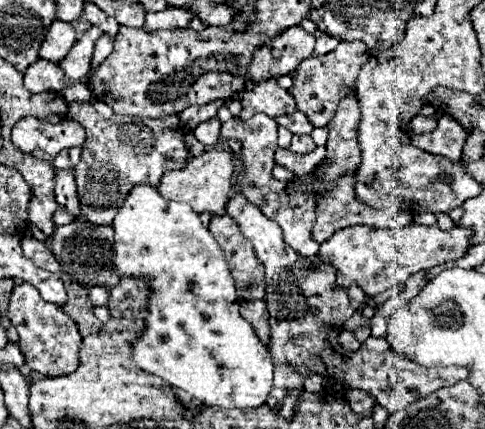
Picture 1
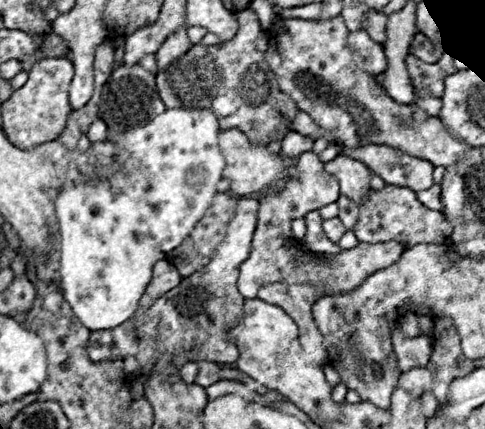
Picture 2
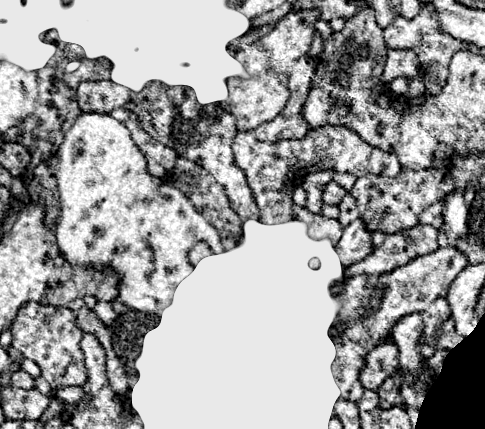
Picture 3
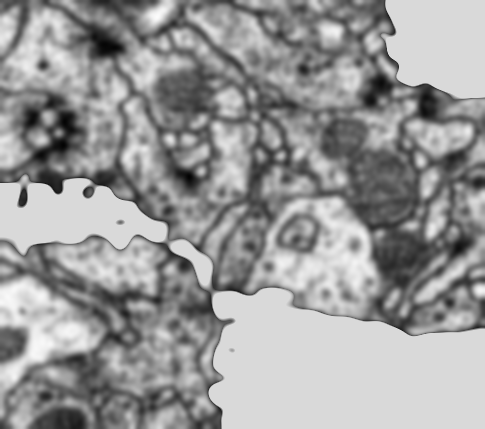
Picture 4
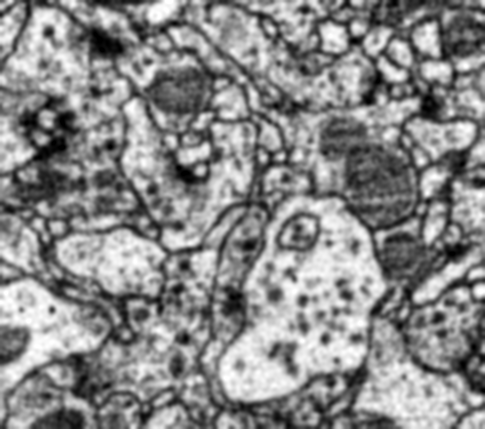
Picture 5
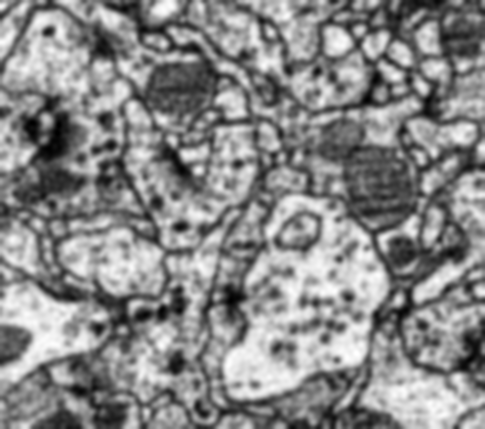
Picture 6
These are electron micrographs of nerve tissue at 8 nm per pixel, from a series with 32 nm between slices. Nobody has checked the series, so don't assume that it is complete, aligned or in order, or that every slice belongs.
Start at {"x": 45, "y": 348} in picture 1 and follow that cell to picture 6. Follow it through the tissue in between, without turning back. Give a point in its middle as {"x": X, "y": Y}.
{"x": 448, "y": 332}

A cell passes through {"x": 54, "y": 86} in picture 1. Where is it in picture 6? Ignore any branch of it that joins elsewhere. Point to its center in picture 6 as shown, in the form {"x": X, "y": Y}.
{"x": 439, "y": 71}

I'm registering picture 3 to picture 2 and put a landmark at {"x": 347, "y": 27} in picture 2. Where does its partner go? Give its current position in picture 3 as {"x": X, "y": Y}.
{"x": 364, "y": 392}

